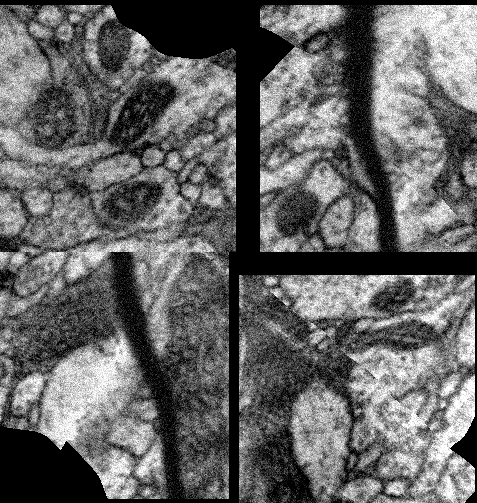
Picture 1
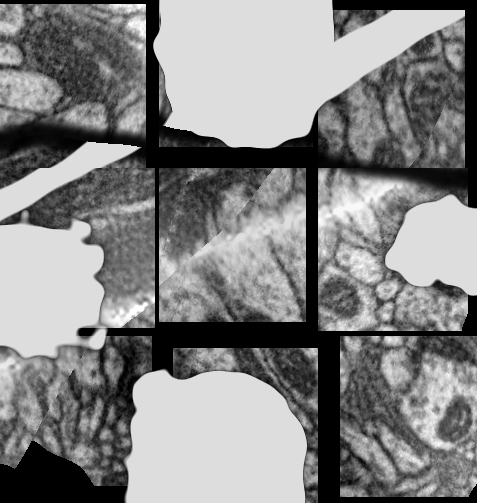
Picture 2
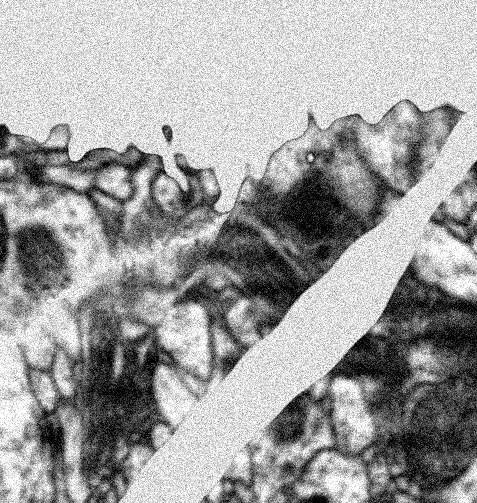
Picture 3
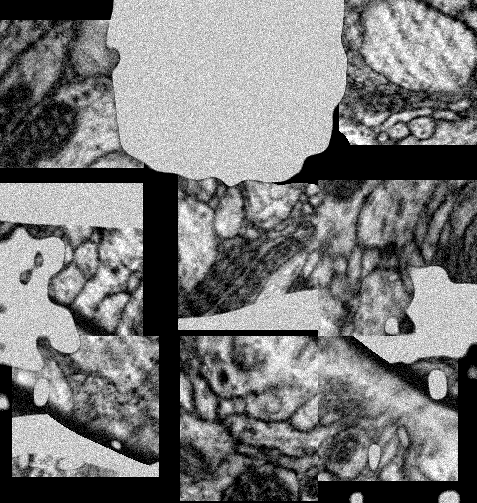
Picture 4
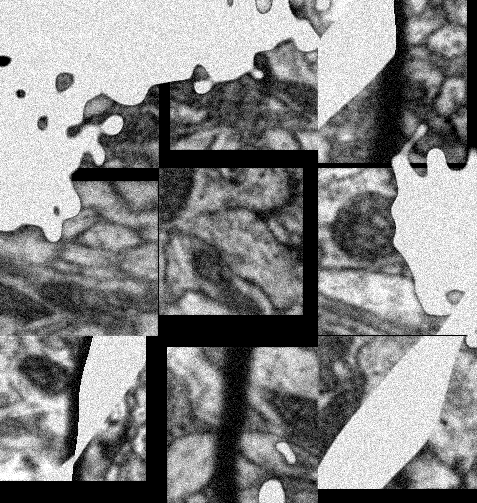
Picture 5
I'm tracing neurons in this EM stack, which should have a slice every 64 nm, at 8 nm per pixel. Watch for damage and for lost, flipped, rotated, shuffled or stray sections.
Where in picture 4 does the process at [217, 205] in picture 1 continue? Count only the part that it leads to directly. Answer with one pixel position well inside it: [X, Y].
[323, 269]

